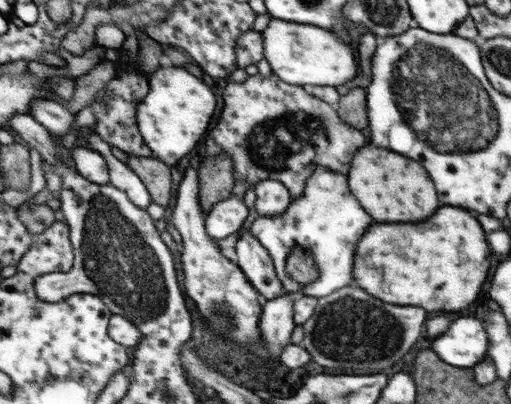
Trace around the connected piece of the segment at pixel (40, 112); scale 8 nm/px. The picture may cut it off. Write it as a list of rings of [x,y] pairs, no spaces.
[[[36,99],[32,101],[31,113],[30,115],[39,121],[46,129],[57,139],[64,133],[70,133],[75,128],[72,128],[72,123],[74,123],[75,115],[70,112],[70,109],[66,108],[63,104],[55,102],[54,100],[48,99]]]

